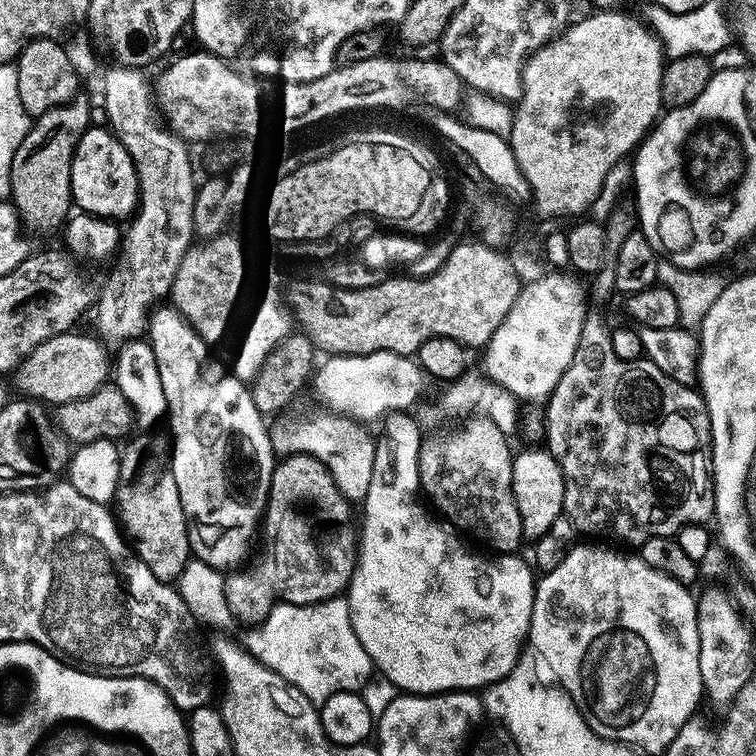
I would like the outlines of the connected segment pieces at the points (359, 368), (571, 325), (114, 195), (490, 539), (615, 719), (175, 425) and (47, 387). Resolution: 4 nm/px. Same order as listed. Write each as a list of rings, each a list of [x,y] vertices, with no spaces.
[[[375,352],[366,356],[329,355],[324,365],[314,372],[315,383],[320,383],[320,392],[328,399],[327,407],[331,411],[349,417],[357,422],[379,421],[389,412],[402,412],[411,409],[411,404],[424,392],[425,373],[412,356],[403,356],[393,352]]]
[[[548,270],[545,276],[540,276],[529,284],[527,281],[521,287],[518,298],[514,298],[514,306],[510,306],[510,314],[502,318],[498,330],[494,330],[494,334],[488,339],[482,354],[485,356],[484,366],[487,370],[484,370],[487,377],[508,390],[517,401],[540,402],[551,396],[562,374],[566,374],[574,358],[574,350],[578,350],[578,338],[582,335],[582,322],[586,318],[588,306],[585,285],[583,283],[580,285],[575,278],[577,279],[568,270]]]
[[[90,126],[74,150],[70,166],[73,205],[81,213],[101,218],[131,217],[137,210],[136,167],[122,142],[107,127]]]
[[[472,414],[468,418],[461,428],[421,443],[423,495],[432,499],[431,507],[453,528],[464,534],[469,532],[474,539],[489,544],[493,553],[515,553],[524,540],[524,531],[512,493],[514,452],[508,449],[509,437],[485,415]]]
[[[577,543],[569,548],[568,553],[562,558],[562,562],[558,562],[558,566],[554,566],[554,570],[543,573],[536,580],[536,593],[528,627],[527,643],[530,648],[532,644],[531,651],[542,661],[543,667],[545,664],[556,675],[555,683],[563,688],[568,697],[576,703],[582,718],[590,726],[590,730],[594,730],[594,734],[607,740],[617,740],[620,744],[635,746],[641,753],[663,753],[678,734],[678,730],[682,730],[684,723],[697,715],[696,707],[700,704],[700,696],[702,698],[705,695],[702,670],[698,670],[700,647],[698,646],[698,618],[696,617],[697,597],[691,596],[688,593],[691,591],[674,578],[646,566],[646,562],[642,562],[639,554],[622,556],[612,548],[599,548],[596,545],[599,543],[588,543],[592,544]]]
[[[170,306],[158,308],[151,313],[146,325],[146,340],[153,348],[166,398],[166,423],[172,427],[170,467],[191,524],[192,551],[199,563],[213,570],[232,570],[243,565],[240,563],[251,550],[256,531],[259,528],[261,531],[278,455],[272,449],[272,436],[264,425],[265,413],[254,402],[249,385],[232,375],[225,365],[223,368],[212,361],[209,345],[185,323],[179,312]]]
[[[69,330],[46,338],[16,365],[16,388],[21,397],[45,405],[59,406],[84,398],[86,394],[93,393],[104,385],[110,376],[109,359],[107,362],[103,350],[99,348],[101,345],[93,335],[83,336],[76,331]]]

